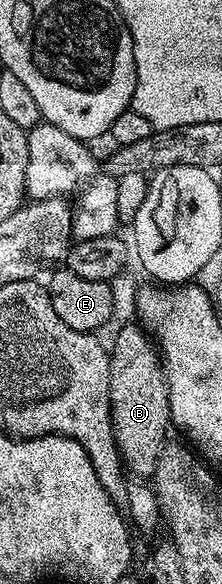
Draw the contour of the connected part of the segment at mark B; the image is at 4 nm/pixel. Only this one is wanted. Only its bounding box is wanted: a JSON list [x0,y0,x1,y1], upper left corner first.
[108,322,172,478]

